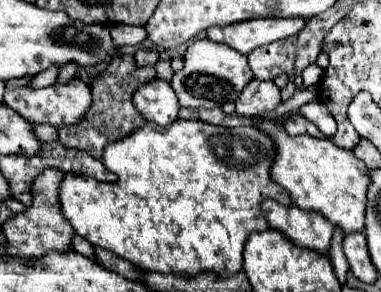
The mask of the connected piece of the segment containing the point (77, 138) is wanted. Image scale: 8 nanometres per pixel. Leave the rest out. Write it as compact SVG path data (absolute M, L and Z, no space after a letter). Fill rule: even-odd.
M120 55L114 57L108 67L90 81L90 89L92 89L92 105L88 109L88 113L84 115L84 121L78 121L74 125L62 125L58 127L58 141L64 147L74 147L80 151L86 151L88 155L100 159L102 157L102 149L106 143L110 143L110 129L114 139L122 139L128 133L132 133L134 129L142 127L146 123L146 119L136 111L136 107L132 105L132 93L144 85L146 81L154 79L156 71L152 65L148 67L138 67L132 55Z

